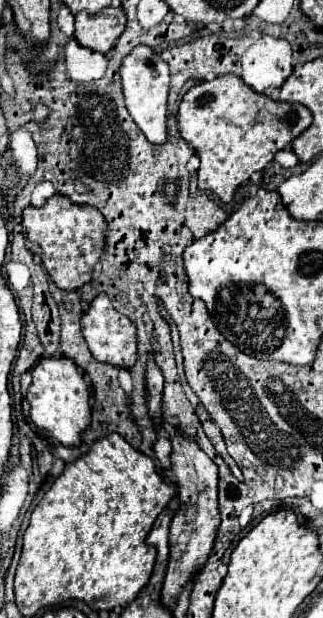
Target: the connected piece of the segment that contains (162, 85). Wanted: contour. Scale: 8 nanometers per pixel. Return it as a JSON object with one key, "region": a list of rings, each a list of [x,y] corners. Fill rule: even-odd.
{"region":[[[137,45],[121,63],[121,85],[127,109],[151,143],[167,141],[167,93],[169,93],[169,65],[147,45]]]}

